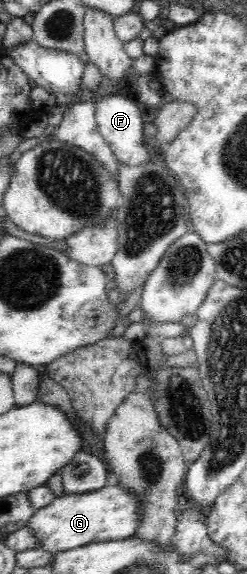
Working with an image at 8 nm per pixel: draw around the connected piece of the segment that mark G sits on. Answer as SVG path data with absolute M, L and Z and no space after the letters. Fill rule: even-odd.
M114 483L86 494L63 493L55 496L48 506L34 511L26 527L37 539L37 548L54 555L96 542L129 539L139 528L139 522L138 499Z

